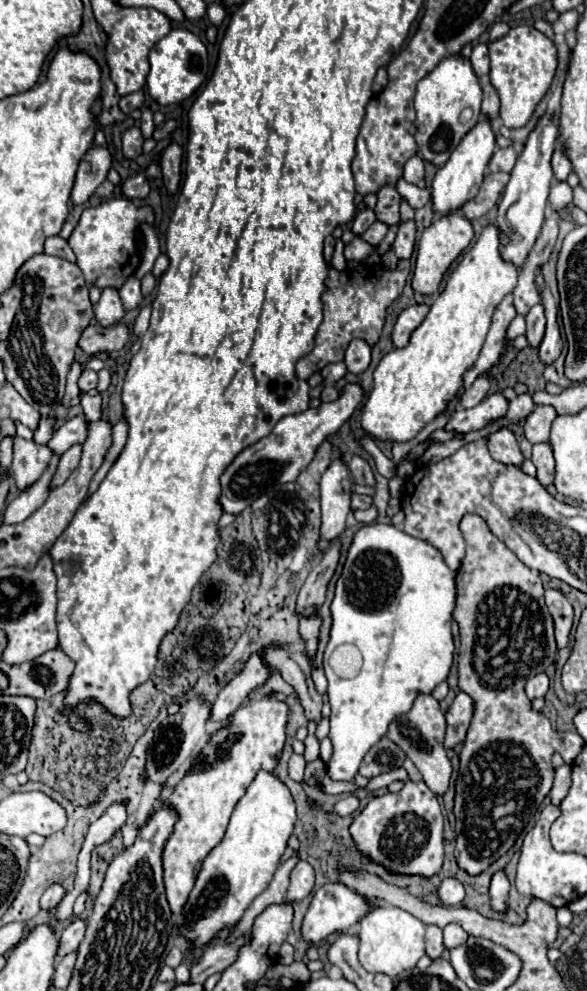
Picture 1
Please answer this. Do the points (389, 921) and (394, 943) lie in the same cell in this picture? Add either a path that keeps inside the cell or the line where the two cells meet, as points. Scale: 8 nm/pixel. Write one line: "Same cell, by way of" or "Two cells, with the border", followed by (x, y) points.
Same cell, by way of (388, 932)

